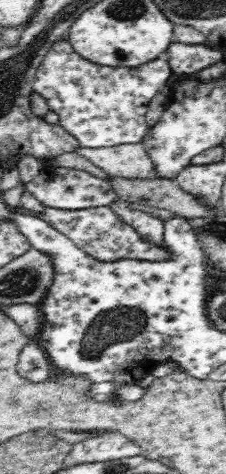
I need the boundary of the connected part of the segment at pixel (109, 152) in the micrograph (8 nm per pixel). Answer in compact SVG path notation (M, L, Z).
M141 142L99 149L79 146L75 151L98 168L102 168L104 173L110 177L140 180L159 179L152 159L146 153Z

